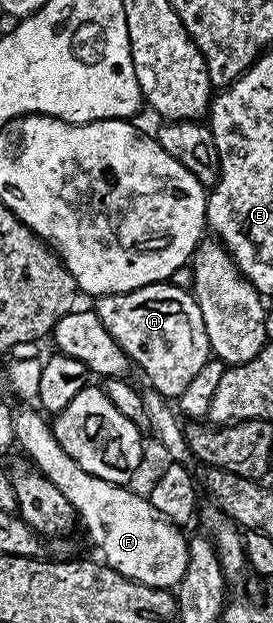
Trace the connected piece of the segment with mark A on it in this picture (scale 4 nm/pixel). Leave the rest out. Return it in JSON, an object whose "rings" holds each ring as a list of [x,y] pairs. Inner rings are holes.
{"rings":[[[172,281],[156,282],[126,294],[102,294],[95,303],[99,320],[103,320],[103,328],[107,328],[109,335],[123,348],[130,363],[145,373],[145,382],[168,400],[180,399],[183,388],[187,388],[187,384],[195,380],[199,368],[211,360],[207,328],[203,324],[203,312],[199,312],[199,304],[188,289],[180,290],[173,285]]]}

